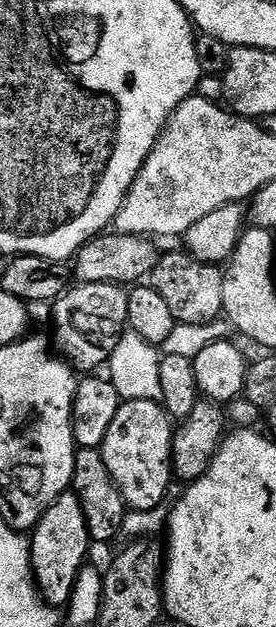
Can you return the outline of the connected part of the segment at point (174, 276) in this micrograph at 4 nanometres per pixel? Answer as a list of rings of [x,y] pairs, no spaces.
[[[185,250],[170,251],[159,254],[154,268],[148,276],[149,286],[164,297],[171,311],[175,324],[186,327],[206,327],[224,315],[224,281],[223,268],[213,263],[205,263],[194,258]]]

